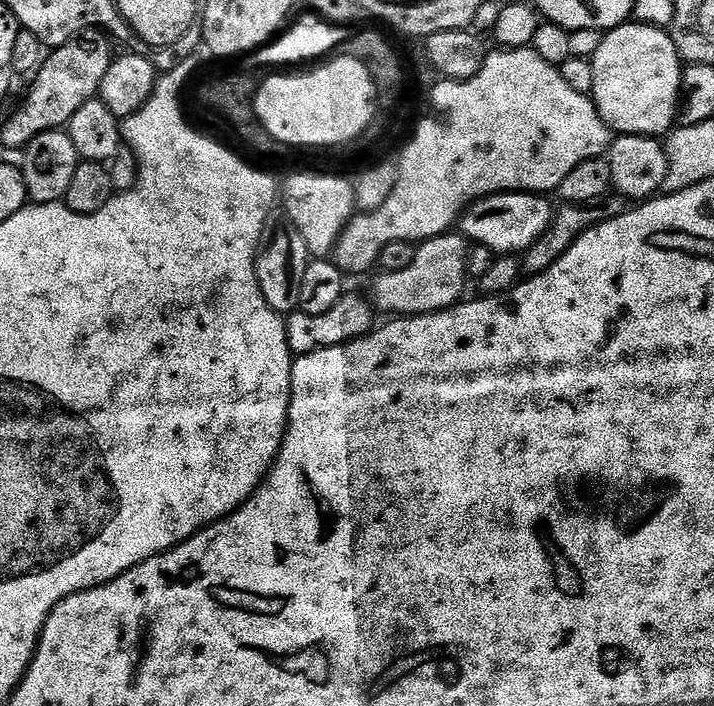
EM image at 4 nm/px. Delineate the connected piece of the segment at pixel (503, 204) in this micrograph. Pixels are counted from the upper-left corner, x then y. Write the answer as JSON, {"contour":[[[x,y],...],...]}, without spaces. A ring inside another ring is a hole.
{"contour":[[[495,192],[492,196],[484,196],[465,208],[463,216],[458,221],[459,231],[473,245],[481,244],[497,254],[522,254],[550,226],[554,208],[544,200],[547,199],[543,195],[531,192]]]}

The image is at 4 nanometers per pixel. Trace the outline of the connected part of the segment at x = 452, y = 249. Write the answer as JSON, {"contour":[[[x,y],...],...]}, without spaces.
{"contour":[[[449,230],[440,236],[423,241],[417,247],[414,254],[414,262],[410,262],[410,266],[404,267],[403,270],[394,270],[393,272],[381,271],[379,273],[380,277],[373,282],[372,296],[370,295],[375,311],[377,313],[392,312],[388,314],[399,318],[402,316],[421,316],[422,314],[441,312],[447,308],[452,308],[465,295],[465,293],[463,294],[464,283],[469,283],[470,280],[468,275],[469,251],[469,241],[456,230]]]}

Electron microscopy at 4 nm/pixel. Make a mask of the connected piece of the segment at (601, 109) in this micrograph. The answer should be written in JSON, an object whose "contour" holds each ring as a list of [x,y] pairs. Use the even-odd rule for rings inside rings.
{"contour":[[[635,22],[621,24],[620,27],[604,33],[602,46],[598,46],[590,59],[594,70],[594,90],[590,99],[613,133],[664,138],[673,131],[680,111],[680,87],[684,68],[672,37],[665,29],[651,28],[649,24]]]}

